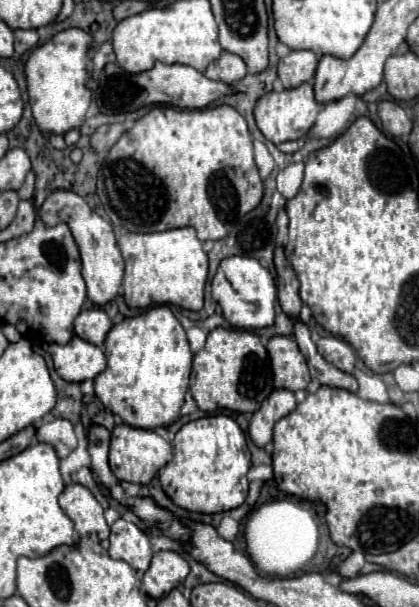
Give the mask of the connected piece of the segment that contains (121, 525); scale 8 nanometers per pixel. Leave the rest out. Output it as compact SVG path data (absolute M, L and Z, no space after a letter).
M118 519L110 531L110 549L112 559L122 559L136 571L146 571L152 561L150 537L136 525L124 519Z

